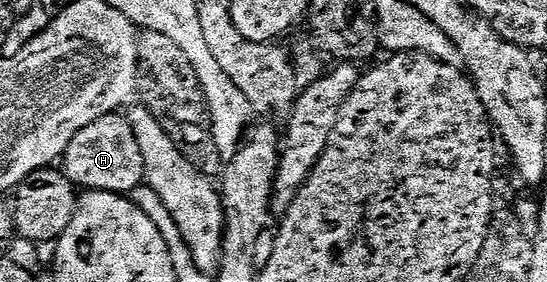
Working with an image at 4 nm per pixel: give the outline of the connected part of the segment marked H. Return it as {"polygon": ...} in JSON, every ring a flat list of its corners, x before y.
{"polygon":[[112,112,95,119,89,126,83,127,65,149,64,156,59,161,59,168,78,190,129,195,137,184,145,181,139,143,135,143,135,135,128,120,119,116]]}

